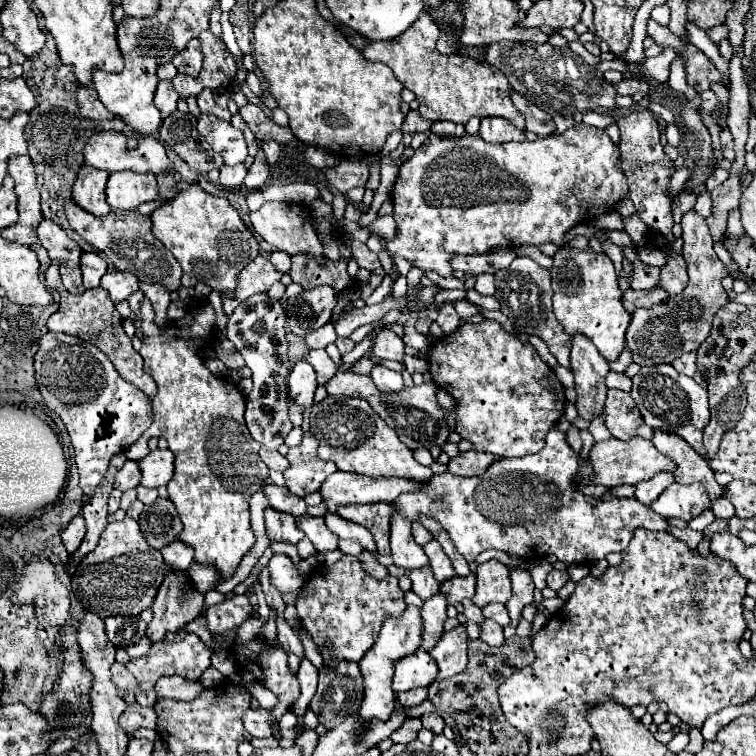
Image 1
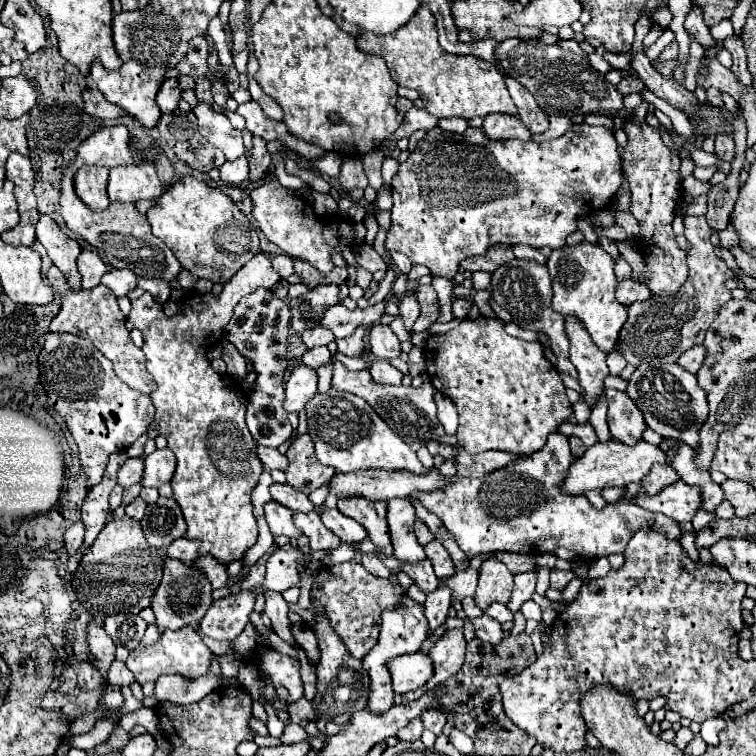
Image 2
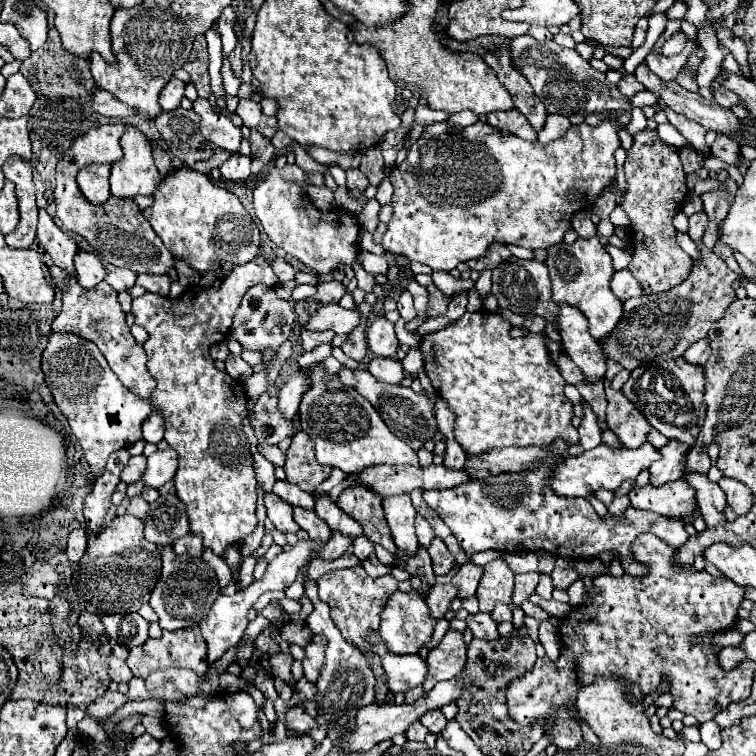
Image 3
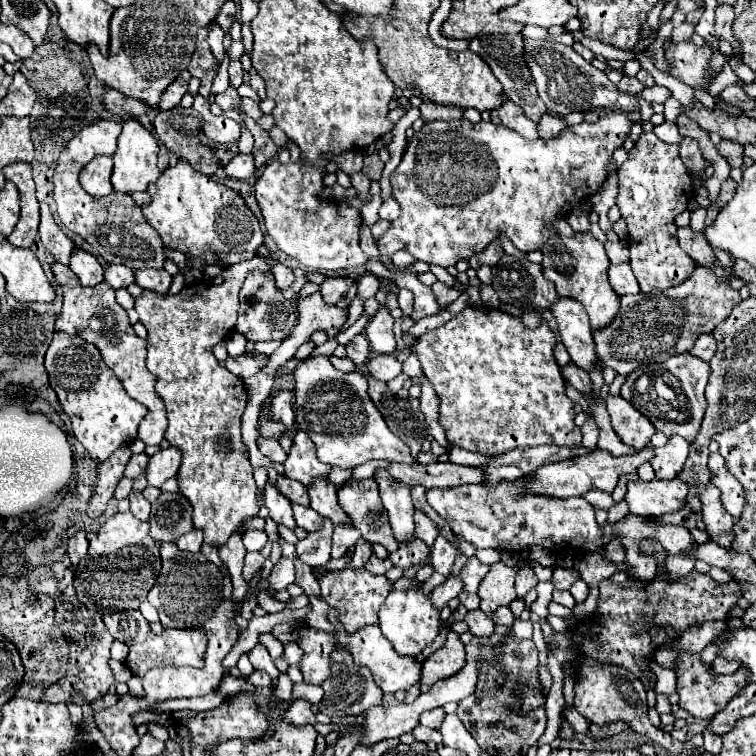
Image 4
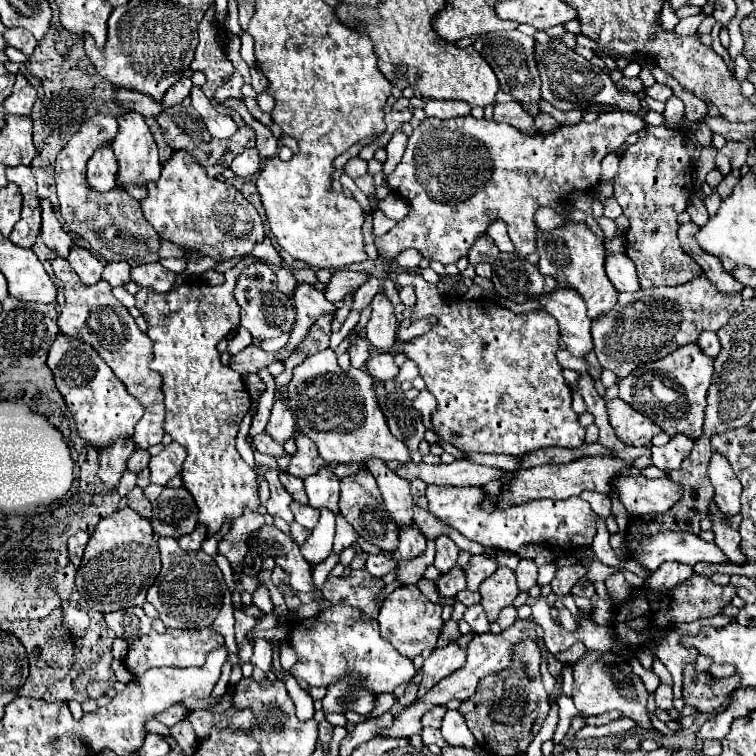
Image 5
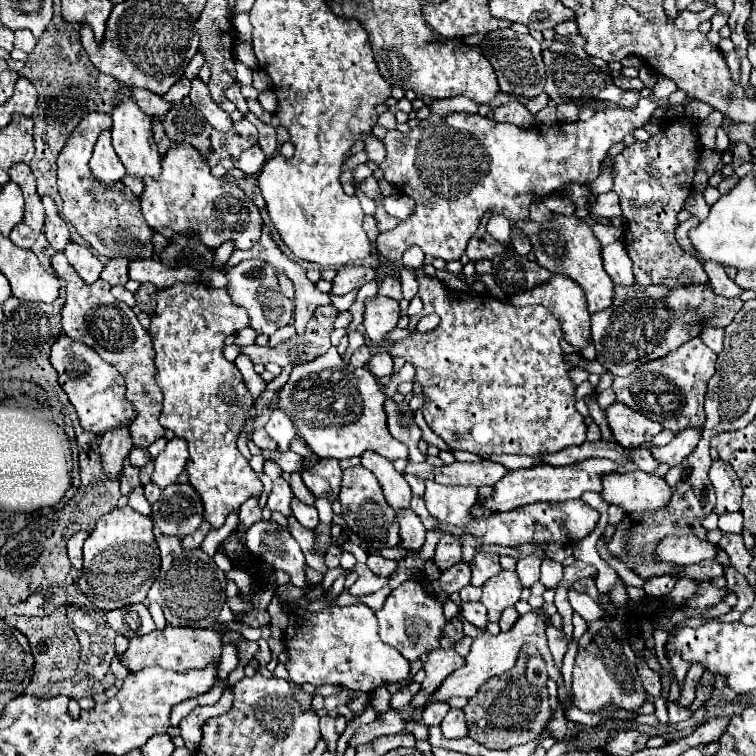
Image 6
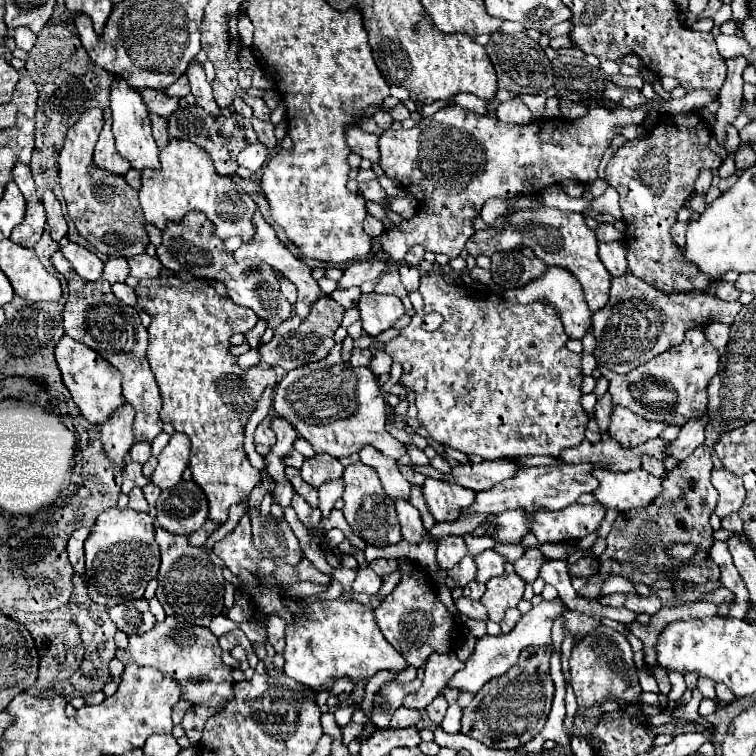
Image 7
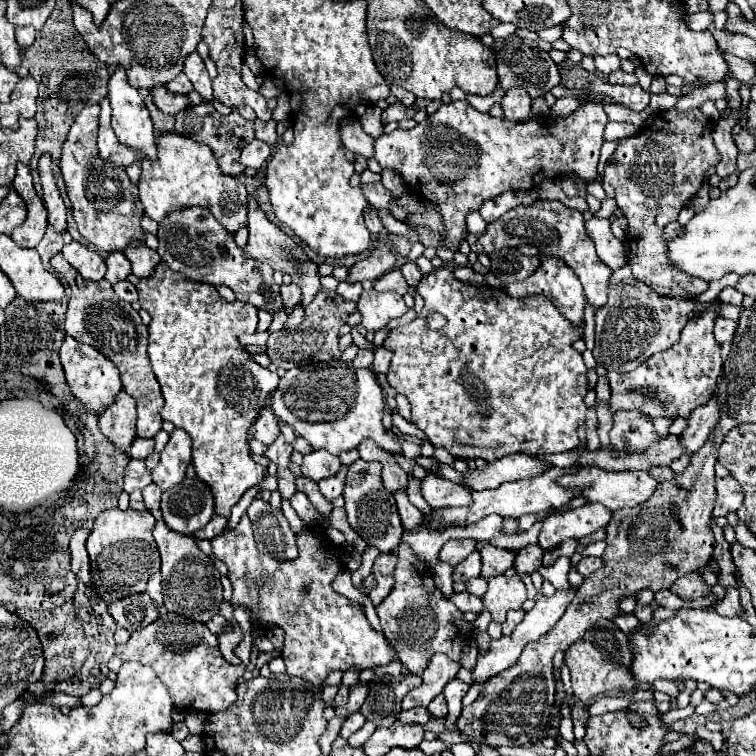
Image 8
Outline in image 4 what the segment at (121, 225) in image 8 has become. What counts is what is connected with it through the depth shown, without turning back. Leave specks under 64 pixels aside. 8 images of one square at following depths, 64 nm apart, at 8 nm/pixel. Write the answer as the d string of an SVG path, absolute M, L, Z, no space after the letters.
M100 120L92 126L82 128L64 148L64 152L58 158L58 166L54 170L54 200L56 200L56 212L60 222L74 234L80 234L94 250L96 254L106 260L108 264L124 264L132 270L142 268L154 268L160 270L166 262L164 244L162 238L156 234L156 230L146 222L140 206L126 194L112 192L104 198L92 198L78 182L80 170L98 154L114 154L116 152L116 140L122 132L120 122L112 120Z

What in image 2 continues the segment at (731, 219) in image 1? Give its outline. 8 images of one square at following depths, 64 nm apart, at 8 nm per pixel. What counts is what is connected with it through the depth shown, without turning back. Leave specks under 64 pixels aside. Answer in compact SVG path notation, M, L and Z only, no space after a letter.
M730 222L728 227L719 232L720 246L724 249L730 249L739 243L739 234Z

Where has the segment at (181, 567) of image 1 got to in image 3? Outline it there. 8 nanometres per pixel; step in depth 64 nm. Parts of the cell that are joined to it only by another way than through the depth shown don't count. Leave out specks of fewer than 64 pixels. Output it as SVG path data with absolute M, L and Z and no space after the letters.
M186 534L186 536L178 538L172 544L172 548L176 554L188 554L192 558L198 558L198 556L202 556L202 538L194 536L194 534Z

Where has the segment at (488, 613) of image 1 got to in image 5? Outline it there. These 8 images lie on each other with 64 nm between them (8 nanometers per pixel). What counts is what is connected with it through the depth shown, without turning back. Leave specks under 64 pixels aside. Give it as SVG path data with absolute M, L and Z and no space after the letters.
M506 606L504 610L500 610L500 614L498 614L498 624L500 624L500 628L502 630L506 630L508 626L512 626L514 622L516 622L516 618L518 618L518 612L516 612L516 608L514 606Z

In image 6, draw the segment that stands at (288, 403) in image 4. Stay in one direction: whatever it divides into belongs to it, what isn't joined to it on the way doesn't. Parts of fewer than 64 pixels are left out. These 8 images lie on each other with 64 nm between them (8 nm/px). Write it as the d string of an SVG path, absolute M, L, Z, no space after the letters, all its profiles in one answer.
M278 408L272 412L272 416L270 416L268 424L264 426L264 430L268 432L268 436L270 436L272 440L276 440L276 444L278 444L278 448L280 448L282 452L288 450L288 444L290 444L290 442L294 440L294 436L296 436L296 428L294 428L292 420L290 420L282 410L278 410Z

